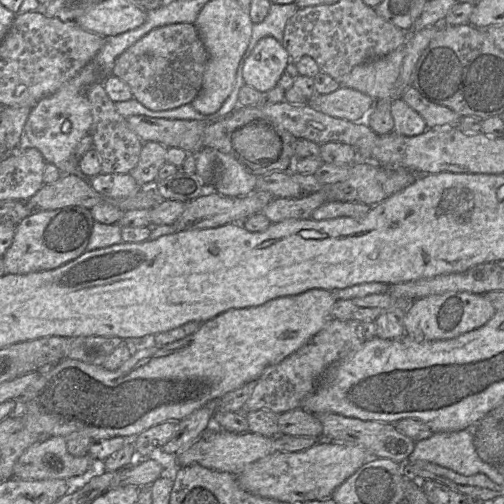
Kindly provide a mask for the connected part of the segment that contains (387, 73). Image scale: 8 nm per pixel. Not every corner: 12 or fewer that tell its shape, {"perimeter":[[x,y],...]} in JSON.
{"perimeter":[[403,47],[355,66],[341,86],[389,98]]}

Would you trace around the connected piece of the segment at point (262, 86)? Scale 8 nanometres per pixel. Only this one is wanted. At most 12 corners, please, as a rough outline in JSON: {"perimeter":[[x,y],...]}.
{"perimeter":[[273,37],[255,45],[243,80],[264,93],[291,61]]}

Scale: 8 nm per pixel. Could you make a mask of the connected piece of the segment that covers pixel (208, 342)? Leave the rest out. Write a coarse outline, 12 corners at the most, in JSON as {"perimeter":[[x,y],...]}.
{"perimeter":[[327,289],[233,308],[114,371],[65,358],[19,401],[40,439],[132,440],[255,382]]}

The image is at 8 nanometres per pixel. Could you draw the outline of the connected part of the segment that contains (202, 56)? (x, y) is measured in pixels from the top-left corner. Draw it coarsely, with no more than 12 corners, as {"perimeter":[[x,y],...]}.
{"perimeter":[[194,24],[155,28],[112,75],[153,111],[191,103],[208,53]]}

